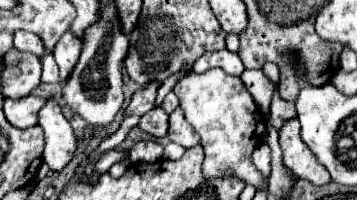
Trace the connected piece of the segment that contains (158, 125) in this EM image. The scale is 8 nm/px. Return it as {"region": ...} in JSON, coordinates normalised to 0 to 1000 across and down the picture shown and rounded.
{"region":[[[429,540],[429,550],[417,550],[412,570],[395,580],[389,640],[401,660],[417,660],[417,670],[451,690],[451,680],[468,670],[468,600],[473,600],[473,580],[462,570],[457,540]]]}

